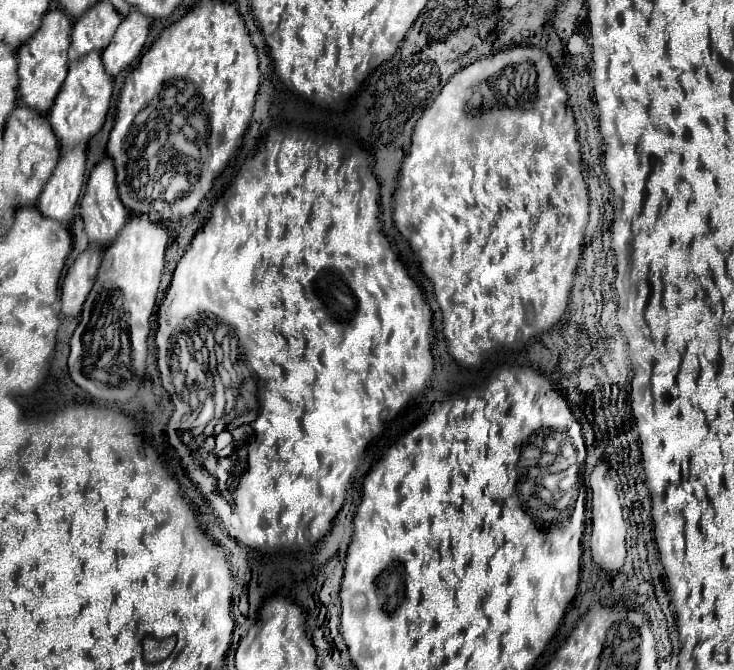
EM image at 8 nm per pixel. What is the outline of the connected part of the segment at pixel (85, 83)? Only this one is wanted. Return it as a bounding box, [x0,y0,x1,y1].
[47,50,113,148]

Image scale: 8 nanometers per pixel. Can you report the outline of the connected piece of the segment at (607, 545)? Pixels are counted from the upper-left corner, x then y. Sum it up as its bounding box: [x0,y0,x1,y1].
[589,460,627,574]

